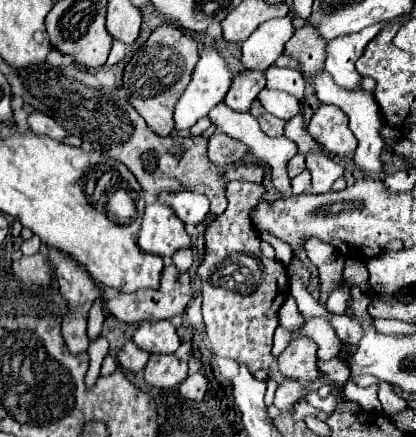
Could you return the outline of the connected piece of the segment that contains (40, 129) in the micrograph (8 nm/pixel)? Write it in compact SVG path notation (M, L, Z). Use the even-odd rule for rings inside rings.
M42 112L30 114L28 124L30 124L30 128L32 128L36 134L46 134L46 136L50 136L50 138L54 138L54 140L60 140L60 142L68 136L68 132L66 132L64 128L60 128L50 116L46 116L46 114L42 114Z

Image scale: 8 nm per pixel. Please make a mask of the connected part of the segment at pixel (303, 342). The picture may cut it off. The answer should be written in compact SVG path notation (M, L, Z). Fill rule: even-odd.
M296 334L286 350L278 356L278 366L284 378L298 380L302 384L318 380L316 368L316 344L302 334Z

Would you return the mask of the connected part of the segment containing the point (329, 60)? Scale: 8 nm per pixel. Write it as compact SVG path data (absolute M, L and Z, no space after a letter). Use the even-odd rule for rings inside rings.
M370 26L352 36L338 36L336 40L326 42L326 60L324 70L328 70L334 82L342 88L360 88L360 74L354 68L354 62L362 56L366 44L382 30L382 26Z

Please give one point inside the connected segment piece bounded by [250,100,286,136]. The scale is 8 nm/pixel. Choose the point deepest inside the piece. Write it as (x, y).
(271, 126)

